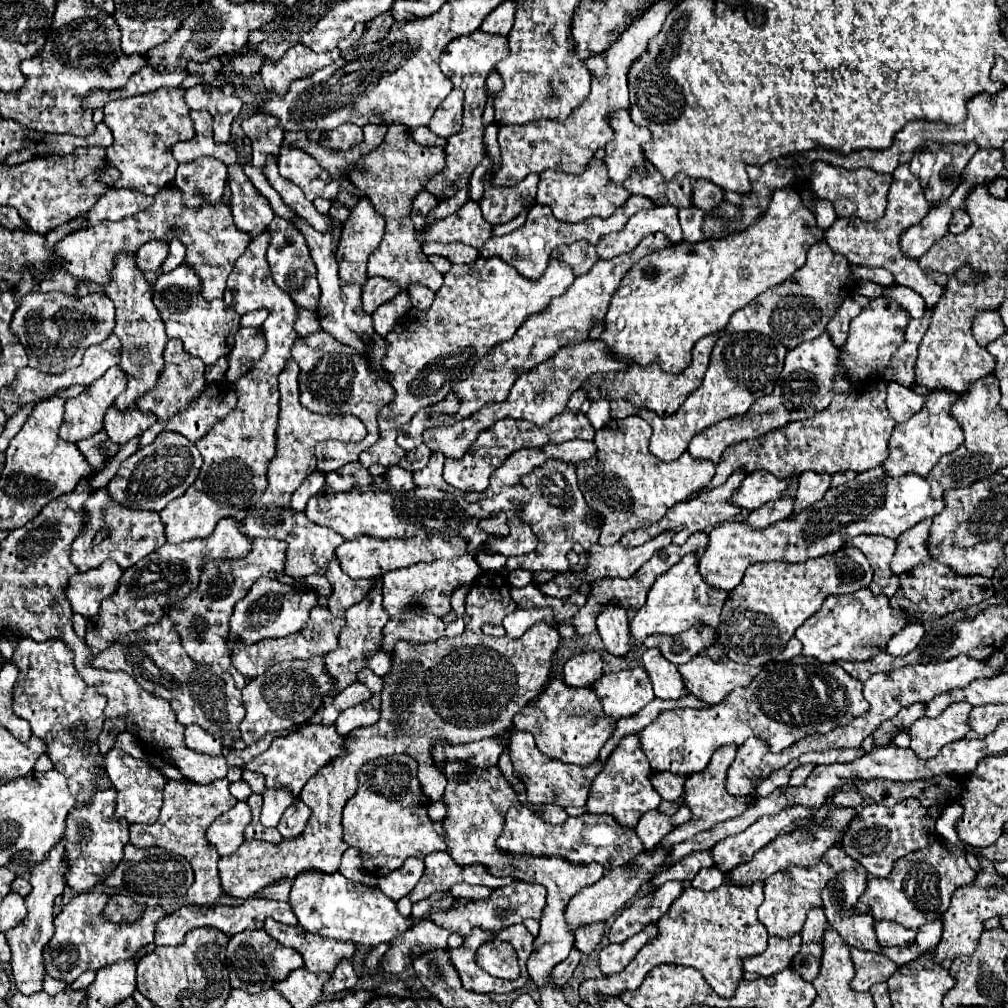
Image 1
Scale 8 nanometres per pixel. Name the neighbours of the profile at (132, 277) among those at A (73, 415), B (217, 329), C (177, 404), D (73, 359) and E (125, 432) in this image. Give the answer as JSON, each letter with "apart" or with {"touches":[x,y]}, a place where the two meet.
{"A":{"touches":[126,382]},"B":{"touches":[159,313]},"C":{"touches":[158,375]},"D":{"touches":[114,311]},"E":{"touches":[123,411]}}

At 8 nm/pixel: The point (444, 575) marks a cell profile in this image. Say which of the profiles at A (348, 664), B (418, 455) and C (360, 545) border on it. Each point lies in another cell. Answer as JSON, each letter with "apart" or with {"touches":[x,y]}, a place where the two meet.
{"A":{"touches":[382,599]},"B":"apart","C":{"touches":[398,569]}}

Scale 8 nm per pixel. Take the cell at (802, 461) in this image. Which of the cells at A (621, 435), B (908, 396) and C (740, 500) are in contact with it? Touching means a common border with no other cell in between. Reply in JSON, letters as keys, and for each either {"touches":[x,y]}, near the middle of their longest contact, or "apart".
{"A":{"touches":[710,479]},"B":{"touches":[886,394]},"C":{"touches":[769,473]}}

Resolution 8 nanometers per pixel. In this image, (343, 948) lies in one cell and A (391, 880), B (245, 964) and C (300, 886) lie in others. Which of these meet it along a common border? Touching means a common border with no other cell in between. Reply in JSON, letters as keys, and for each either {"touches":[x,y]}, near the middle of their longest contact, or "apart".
{"A":"apart","B":{"touches":[285,945]},"C":{"touches":[323,936]}}

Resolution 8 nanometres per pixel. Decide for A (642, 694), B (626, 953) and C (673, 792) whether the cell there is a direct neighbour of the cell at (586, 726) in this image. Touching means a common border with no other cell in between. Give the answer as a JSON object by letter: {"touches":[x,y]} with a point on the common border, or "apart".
{"A":{"touches":[601,705]},"B":"apart","C":"apart"}

